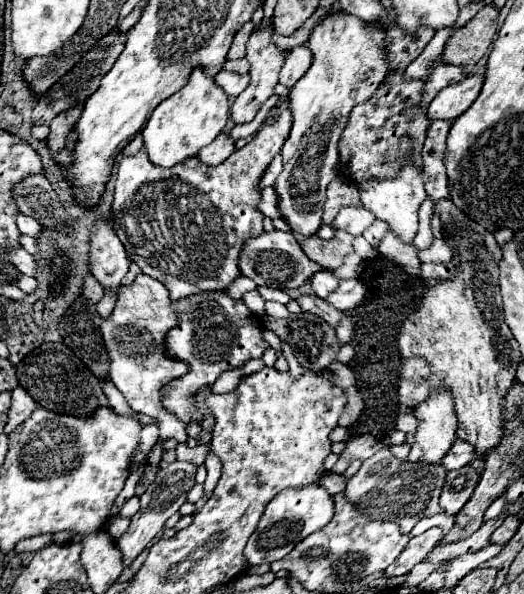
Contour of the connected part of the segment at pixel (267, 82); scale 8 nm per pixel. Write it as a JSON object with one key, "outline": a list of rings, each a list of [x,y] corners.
{"outline":[[[261,27],[259,31],[253,31],[253,35],[249,37],[249,43],[247,43],[247,61],[249,61],[249,75],[251,75],[251,83],[249,87],[235,99],[235,103],[231,105],[231,119],[233,123],[241,125],[241,123],[249,123],[255,119],[257,111],[261,109],[261,105],[275,93],[275,85],[279,83],[279,71],[285,63],[285,55],[281,53],[281,49],[271,43],[271,33],[273,33],[273,27]]]}

